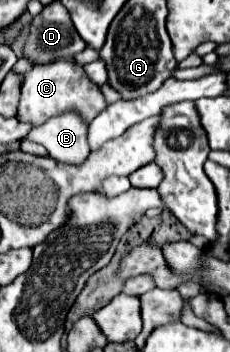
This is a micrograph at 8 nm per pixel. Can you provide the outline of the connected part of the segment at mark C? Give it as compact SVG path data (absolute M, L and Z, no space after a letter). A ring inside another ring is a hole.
M61 59L61 61L53 61L53 63L47 63L47 65L33 67L23 77L17 119L23 121L23 123L31 123L33 127L39 127L55 115L61 115L65 111L75 111L81 117L85 117L85 121L91 123L105 107L107 107L107 101L105 101L99 85L95 85L87 77L83 67L73 63L73 61Z

